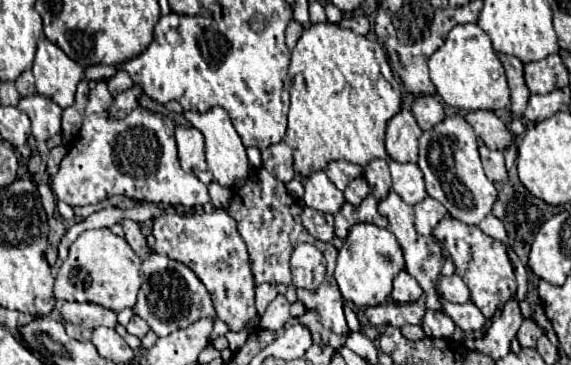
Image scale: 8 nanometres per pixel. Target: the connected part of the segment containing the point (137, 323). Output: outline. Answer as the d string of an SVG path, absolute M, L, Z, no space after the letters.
M134 316L134 318L128 322L126 330L128 330L128 334L134 334L134 336L138 336L138 338L144 338L150 328L148 328L148 324L146 324L140 316Z

